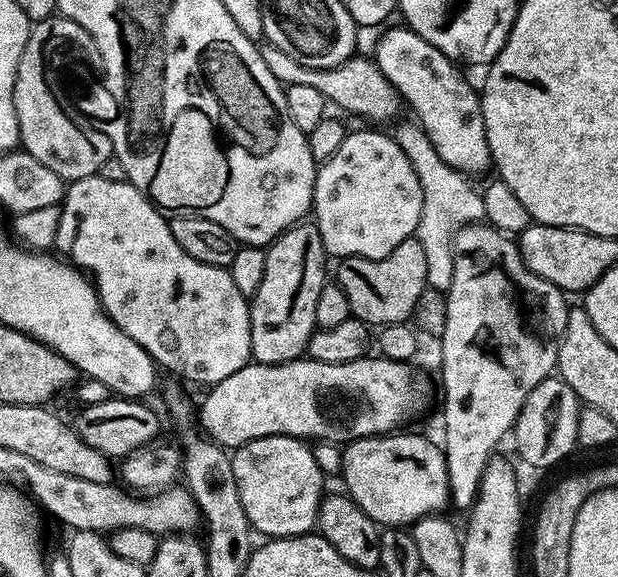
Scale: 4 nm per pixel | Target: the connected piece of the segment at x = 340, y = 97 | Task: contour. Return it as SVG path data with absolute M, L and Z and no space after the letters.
M263 42L260 47L264 57L264 65L268 65L268 70L272 72L272 77L276 77L283 85L312 85L312 89L320 89L327 101L334 103L342 111L347 111L350 115L359 115L362 119L386 119L389 115L394 115L400 107L398 91L380 73L380 69L374 64L370 57L351 57L335 67L305 67L300 65L300 61L292 61L288 53L276 49L276 45Z

